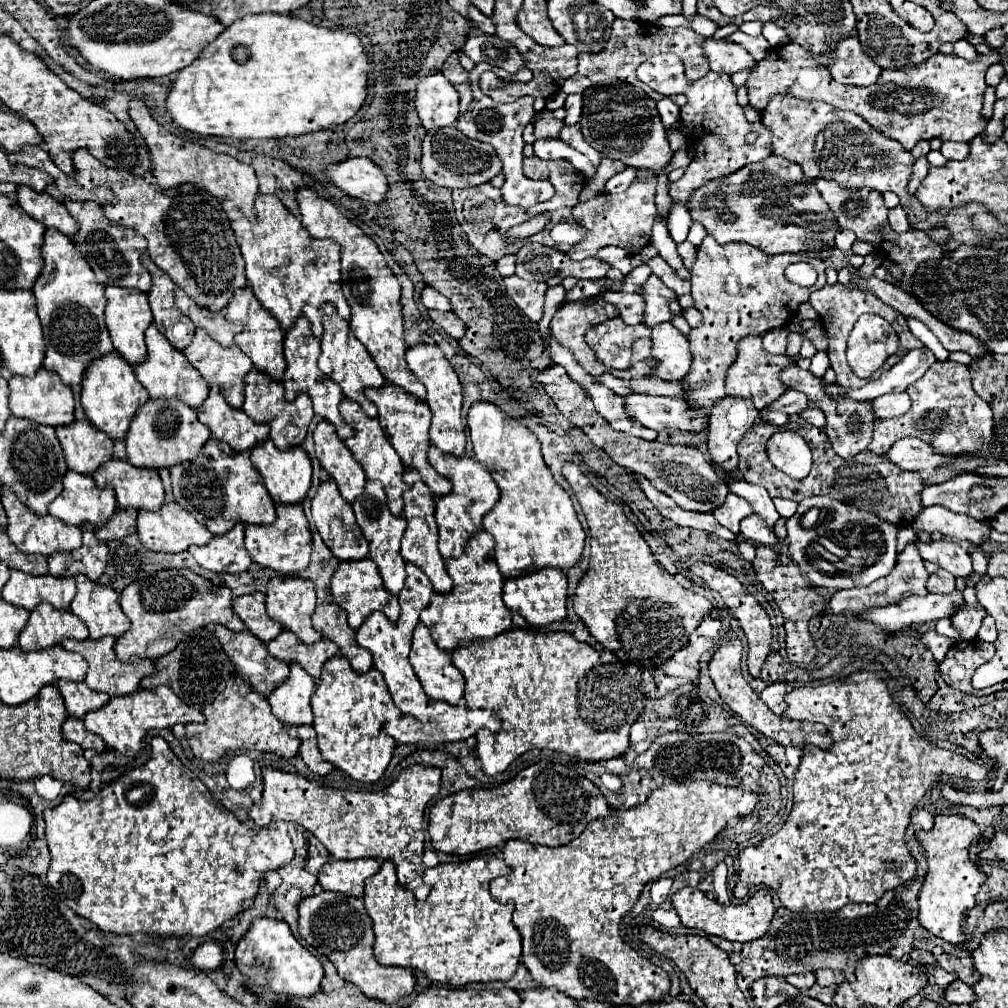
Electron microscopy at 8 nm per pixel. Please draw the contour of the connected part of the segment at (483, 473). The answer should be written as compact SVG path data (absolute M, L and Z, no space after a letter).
M431 445L429 463L435 467L437 473L445 475L453 483L451 493L437 499L435 519L439 525L439 553L443 557L457 557L463 553L465 543L481 529L481 521L483 521L485 513L499 501L499 489L497 489L495 481L491 479L489 469L483 467L473 457L445 455L443 451L437 451L437 447Z

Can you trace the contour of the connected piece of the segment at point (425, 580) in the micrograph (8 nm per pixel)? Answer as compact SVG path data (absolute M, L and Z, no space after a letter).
M407 563L405 587L399 593L401 615L395 623L395 633L393 633L393 645L399 655L403 657L409 655L413 629L419 623L419 613L431 603L433 593L435 591L433 591L433 585L429 583L429 577L419 567L413 567L411 563Z

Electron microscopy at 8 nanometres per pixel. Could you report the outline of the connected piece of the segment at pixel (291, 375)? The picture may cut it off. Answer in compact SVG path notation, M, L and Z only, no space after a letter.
M297 319L293 323L293 327L287 331L287 337L285 337L285 359L287 359L287 369L285 369L285 375L283 375L283 385L285 385L285 399L291 402L295 399L299 391L305 391L311 395L313 399L313 409L315 413L333 423L337 429L345 423L341 419L341 413L339 413L339 403L343 399L343 393L341 393L341 387L337 383L333 383L327 375L323 375L317 367L317 357L321 353L321 343L319 339L313 335L311 327L309 327L309 321L307 319Z

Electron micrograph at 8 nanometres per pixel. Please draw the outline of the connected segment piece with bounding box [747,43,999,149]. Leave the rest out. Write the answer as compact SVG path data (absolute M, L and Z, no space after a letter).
M799 43L775 47L767 59L763 59L747 79L749 105L757 111L767 107L767 101L775 93L789 93L799 99L819 99L837 109L849 109L869 121L877 131L897 139L905 149L921 139L943 139L943 141L965 141L979 135L987 121L981 117L983 95L985 95L985 73L991 65L999 63L999 55L981 55L977 61L965 61L953 55L935 53L929 61L917 67L883 69L879 79L871 87L843 85L831 79L829 71L821 67L807 49Z

